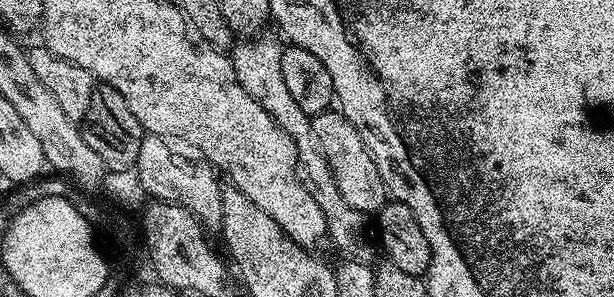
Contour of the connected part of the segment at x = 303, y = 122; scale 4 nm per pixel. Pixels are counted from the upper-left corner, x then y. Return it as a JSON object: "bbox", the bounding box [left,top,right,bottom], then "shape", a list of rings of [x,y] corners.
{"bbox":[230,38,372,262],"shape":[[[248,38],[237,43],[231,49],[230,59],[232,69],[246,94],[258,102],[270,114],[272,121],[294,142],[296,151],[296,169],[300,171],[300,180],[304,183],[304,188],[310,190],[310,198],[318,202],[318,210],[322,210],[322,218],[326,218],[328,227],[327,239],[333,240],[342,251],[348,252],[355,259],[361,262],[371,261],[372,244],[368,241],[370,236],[370,224],[366,221],[365,213],[354,210],[350,202],[346,202],[338,194],[338,186],[330,166],[326,162],[326,154],[322,154],[322,146],[318,146],[318,138],[312,129],[312,117],[305,114],[300,109],[298,102],[294,102],[290,90],[286,87],[286,81],[282,79],[282,44],[276,40],[260,40],[264,38]]]}

